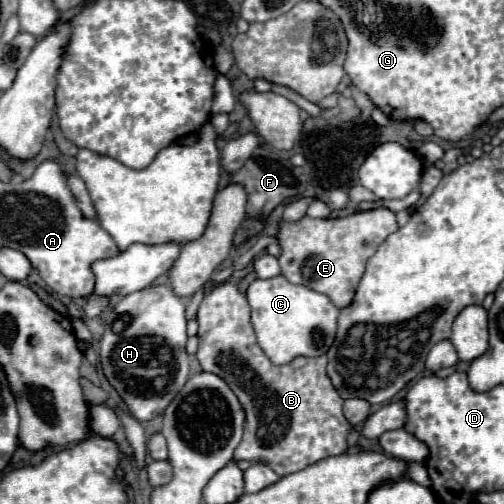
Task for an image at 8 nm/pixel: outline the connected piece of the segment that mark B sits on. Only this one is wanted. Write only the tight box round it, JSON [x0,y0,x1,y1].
[195,282,351,476]

